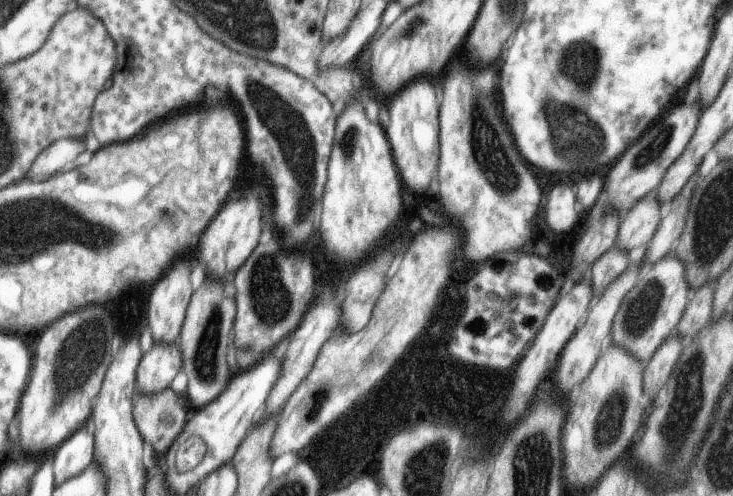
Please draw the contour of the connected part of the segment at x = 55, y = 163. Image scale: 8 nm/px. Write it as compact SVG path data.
M66 138L48 148L42 158L34 164L34 172L28 180L40 180L66 173L79 164L80 156L84 154L86 139Z

